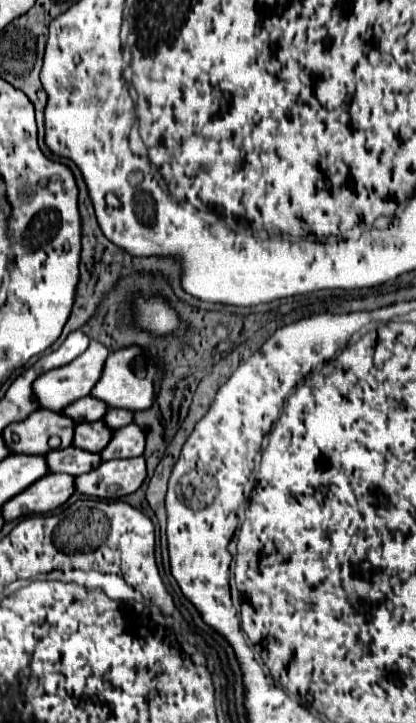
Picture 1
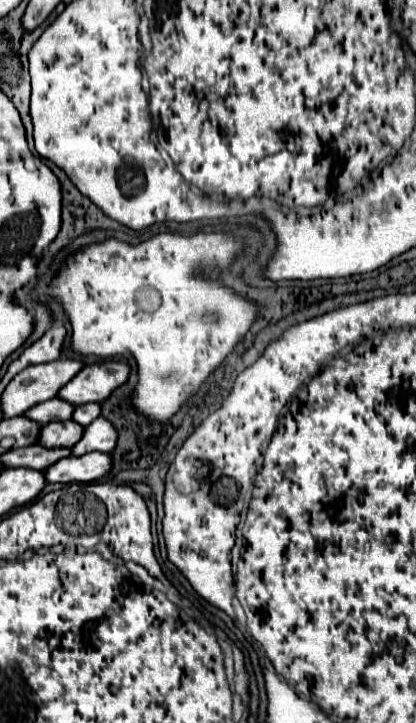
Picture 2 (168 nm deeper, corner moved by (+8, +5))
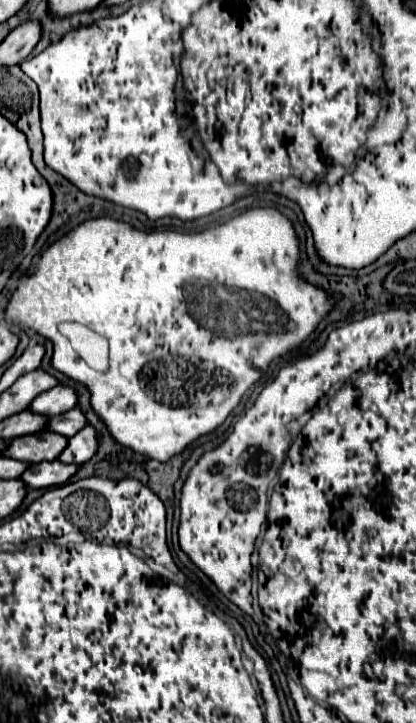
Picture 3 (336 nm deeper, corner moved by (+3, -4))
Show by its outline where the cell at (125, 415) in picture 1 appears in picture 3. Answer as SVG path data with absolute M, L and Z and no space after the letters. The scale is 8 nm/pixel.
M70 409L68 413L50 417L48 421L48 431L56 431L64 437L72 437L74 433L78 433L80 429L84 429L88 425L84 413L80 409Z

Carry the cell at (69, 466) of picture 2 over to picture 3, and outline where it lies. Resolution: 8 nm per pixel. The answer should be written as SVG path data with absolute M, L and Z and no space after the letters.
M50 461L50 463L40 463L40 465L30 465L20 477L30 489L50 489L50 487L60 487L66 485L76 473L80 465L66 465L62 461Z

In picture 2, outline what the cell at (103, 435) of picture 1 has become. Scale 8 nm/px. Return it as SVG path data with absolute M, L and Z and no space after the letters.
M73 420L65 422L51 422L43 426L39 432L39 444L45 448L71 448L83 436L83 426L75 424Z

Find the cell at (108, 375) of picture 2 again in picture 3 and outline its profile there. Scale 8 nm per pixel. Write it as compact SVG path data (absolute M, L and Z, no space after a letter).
M56 385L56 389L50 389L48 393L42 393L42 397L36 397L32 401L30 411L40 413L40 415L60 415L66 413L68 409L74 409L78 405L78 393L70 385Z

